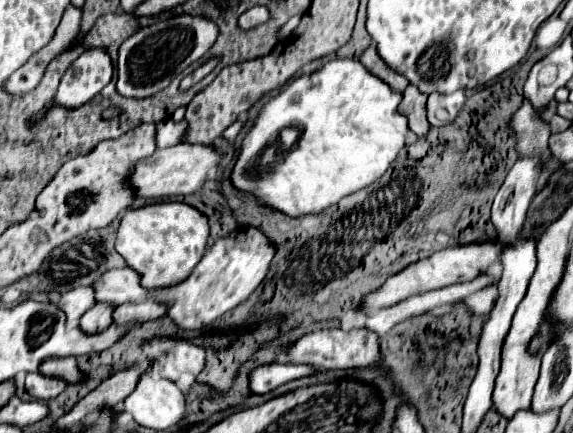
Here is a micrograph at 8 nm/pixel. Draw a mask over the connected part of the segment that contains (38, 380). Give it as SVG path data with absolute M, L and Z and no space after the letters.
M28 373L26 375L26 391L34 399L48 401L58 397L66 389L66 381L54 377L42 377L42 373Z

